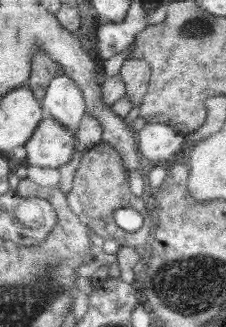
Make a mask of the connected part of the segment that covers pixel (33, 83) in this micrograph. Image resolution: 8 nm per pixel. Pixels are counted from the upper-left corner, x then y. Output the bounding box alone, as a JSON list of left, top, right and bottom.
[25,50,61,102]

